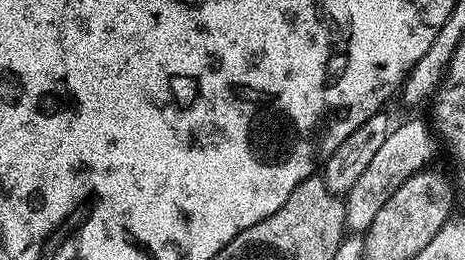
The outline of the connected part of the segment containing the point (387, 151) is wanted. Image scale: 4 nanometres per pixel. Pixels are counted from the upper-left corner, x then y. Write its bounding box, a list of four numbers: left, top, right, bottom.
[343,119,436,234]

